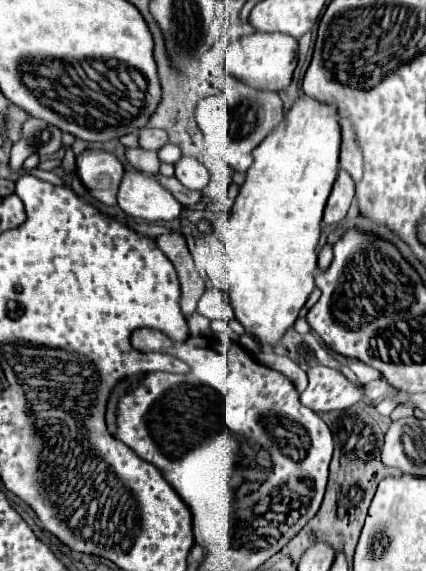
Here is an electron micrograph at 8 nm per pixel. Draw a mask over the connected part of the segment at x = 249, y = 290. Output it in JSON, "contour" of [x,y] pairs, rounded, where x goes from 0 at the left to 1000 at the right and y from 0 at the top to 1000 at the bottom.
{"contour":[[[709,165],[667,203],[662,221],[624,238],[606,259],[596,259],[596,284],[577,298],[577,315],[563,326],[535,385],[512,403],[535,448],[526,459],[531,504],[554,543],[554,557],[577,574],[577,581],[620,602],[620,609],[638,609],[667,588],[667,581],[700,557],[700,546],[723,525],[728,511],[737,508],[751,389],[784,312],[793,305],[793,263],[798,221],[789,189],[756,186]]]}

